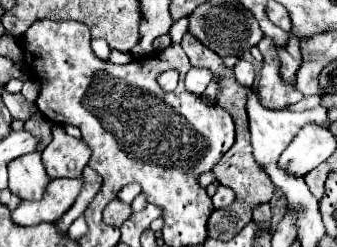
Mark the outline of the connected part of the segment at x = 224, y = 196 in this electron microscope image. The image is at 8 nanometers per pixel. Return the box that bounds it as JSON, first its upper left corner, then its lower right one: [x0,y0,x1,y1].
[213,186,235,210]

